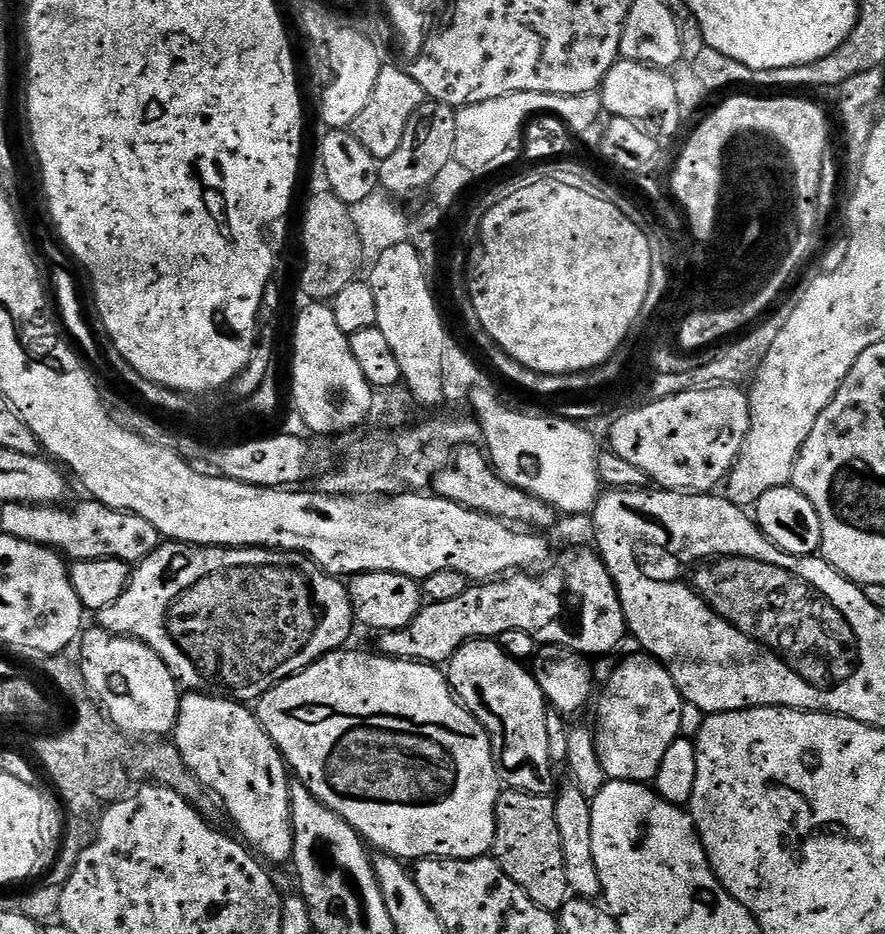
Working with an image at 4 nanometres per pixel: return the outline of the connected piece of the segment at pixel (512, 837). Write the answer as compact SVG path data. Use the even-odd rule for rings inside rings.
M501 791L496 803L496 837L492 843L491 855L498 866L509 876L542 910L559 914L570 899L570 889L566 882L566 862L562 858L562 838L558 834L558 818L554 818L555 799L529 792Z

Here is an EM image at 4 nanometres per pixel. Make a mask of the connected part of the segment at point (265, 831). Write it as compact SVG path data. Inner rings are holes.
M185 691L180 697L174 743L186 766L205 789L212 794L217 792L224 799L237 830L241 832L239 835L265 861L273 860L276 864L291 861L294 838L290 769L276 749L276 743L256 719L255 711L238 700Z

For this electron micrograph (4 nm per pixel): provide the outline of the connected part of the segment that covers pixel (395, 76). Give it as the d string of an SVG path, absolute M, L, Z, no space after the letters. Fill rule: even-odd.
M385 63L378 74L378 82L374 82L374 94L370 94L370 102L366 102L362 114L354 118L351 126L352 133L370 150L370 154L376 161L390 158L398 146L402 146L402 134L406 134L406 126L410 118L426 102L422 86L414 82L411 71L395 68L394 65Z

